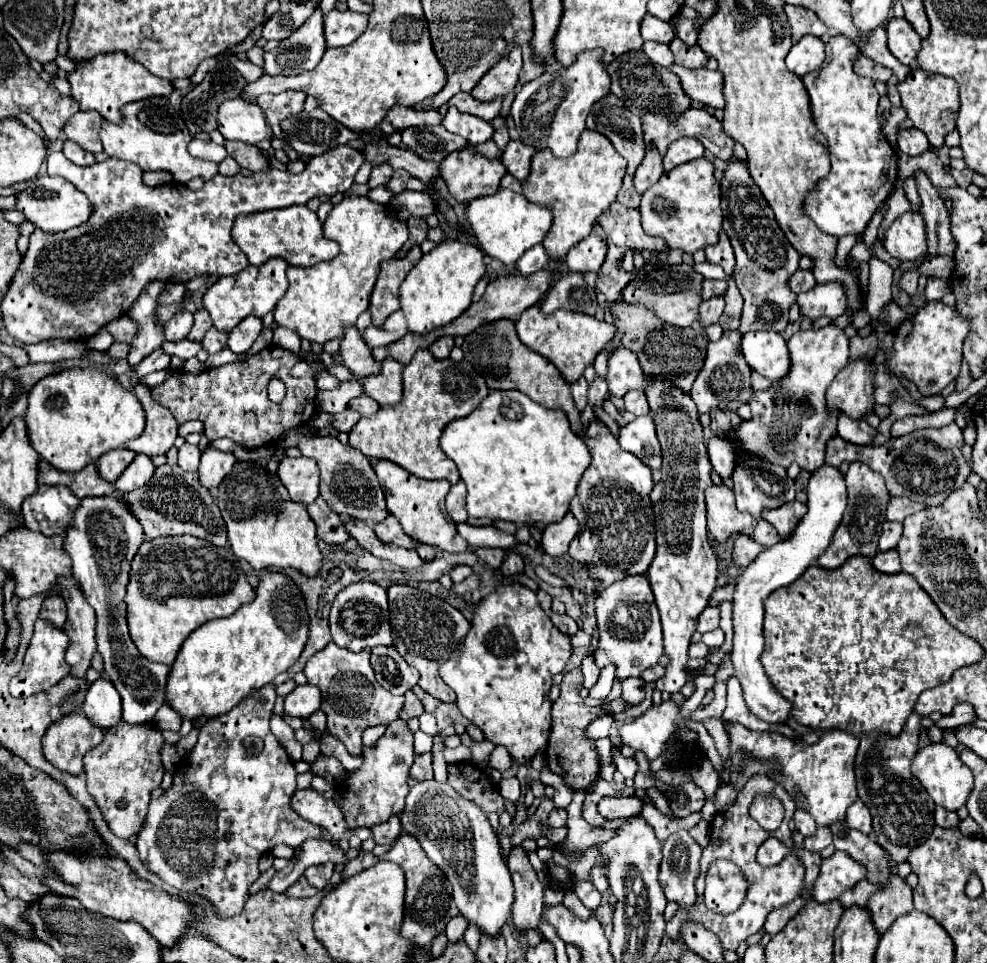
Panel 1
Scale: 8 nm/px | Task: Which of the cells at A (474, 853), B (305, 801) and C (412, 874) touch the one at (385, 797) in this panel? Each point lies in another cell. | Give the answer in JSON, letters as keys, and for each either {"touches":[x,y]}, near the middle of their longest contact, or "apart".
{"A":{"touches":[405,801]},"B":{"touches":[344,816]},"C":"apart"}

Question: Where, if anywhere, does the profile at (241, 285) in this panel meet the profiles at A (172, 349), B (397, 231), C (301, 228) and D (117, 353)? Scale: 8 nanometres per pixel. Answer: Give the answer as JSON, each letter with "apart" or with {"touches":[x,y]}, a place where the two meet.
{"A":"apart","B":{"touches":[286,288]},"C":{"touches":[269,259]},"D":"apart"}

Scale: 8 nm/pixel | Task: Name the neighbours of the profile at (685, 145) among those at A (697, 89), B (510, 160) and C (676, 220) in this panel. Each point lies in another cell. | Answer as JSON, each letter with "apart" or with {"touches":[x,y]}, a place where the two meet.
{"A":"apart","B":"apart","C":{"touches":[682,164]}}

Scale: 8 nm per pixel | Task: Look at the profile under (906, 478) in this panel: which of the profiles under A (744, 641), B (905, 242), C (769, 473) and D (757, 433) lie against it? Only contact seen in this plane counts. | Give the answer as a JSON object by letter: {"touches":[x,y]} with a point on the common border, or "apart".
{"A":{"touches":[831,464]},"B":"apart","C":"apart","D":{"touches":[825,446]}}

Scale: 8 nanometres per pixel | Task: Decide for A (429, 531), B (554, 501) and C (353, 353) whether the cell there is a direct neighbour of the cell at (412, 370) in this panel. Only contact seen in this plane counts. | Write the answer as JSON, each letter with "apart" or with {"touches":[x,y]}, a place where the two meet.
{"A":{"touches":[396,465]},"B":{"touches":[444,428]},"C":"apart"}

